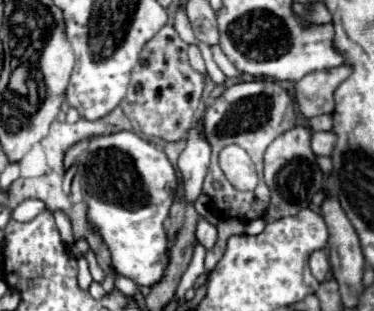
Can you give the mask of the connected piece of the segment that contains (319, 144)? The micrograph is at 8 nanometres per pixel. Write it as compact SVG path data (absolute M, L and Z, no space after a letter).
M333 131L327 133L313 133L313 153L315 155L331 155L333 153L333 145L337 143L337 137L333 137Z

